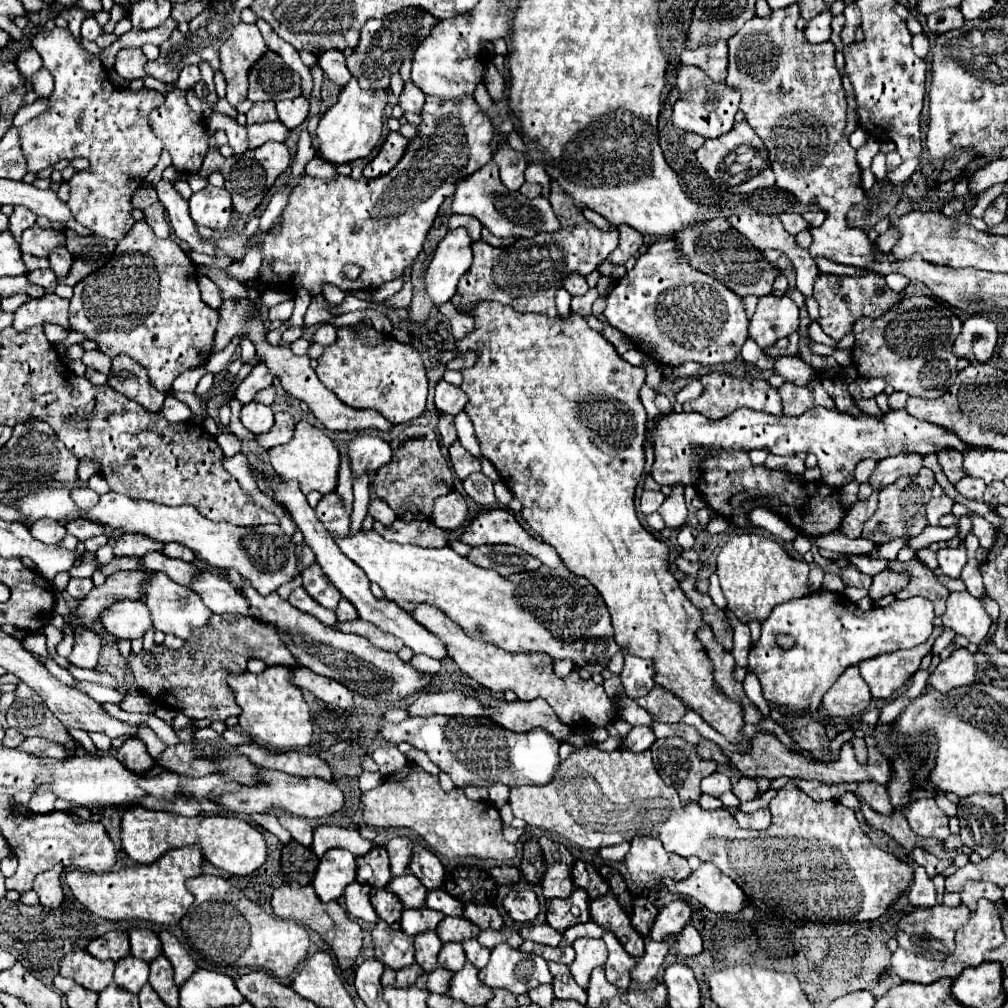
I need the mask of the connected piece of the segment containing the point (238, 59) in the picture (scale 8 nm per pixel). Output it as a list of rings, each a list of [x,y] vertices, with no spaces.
[[[239,22],[231,36],[219,50],[221,58],[221,72],[227,80],[227,102],[237,106],[239,102],[247,100],[249,90],[249,70],[251,66],[267,52],[263,36],[255,24]]]

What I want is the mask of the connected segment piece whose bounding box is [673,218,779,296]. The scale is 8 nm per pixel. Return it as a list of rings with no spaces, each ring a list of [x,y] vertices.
[[[725,218],[705,220],[699,226],[687,226],[685,230],[675,234],[675,250],[689,260],[689,264],[715,278],[729,290],[739,296],[763,296],[773,290],[773,282],[779,276],[779,270],[765,260],[765,256],[741,234],[737,232]]]

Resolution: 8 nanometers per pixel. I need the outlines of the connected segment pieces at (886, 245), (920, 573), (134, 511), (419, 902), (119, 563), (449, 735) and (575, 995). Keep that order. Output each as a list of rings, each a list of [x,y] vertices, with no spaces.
[[[889,228],[885,234],[881,234],[875,242],[875,246],[879,246],[881,252],[891,252],[891,248],[895,246],[895,242],[899,240],[899,232],[895,228]]]
[[[893,560],[891,570],[897,572],[911,572],[911,580],[907,584],[907,588],[903,588],[897,596],[899,598],[909,598],[909,596],[922,596],[934,602],[936,616],[942,616],[946,610],[946,600],[949,596],[949,590],[943,588],[937,578],[933,576],[933,572],[921,564],[919,560],[911,560],[911,562],[899,562]]]
[[[115,492],[103,494],[99,498],[99,504],[93,510],[85,512],[83,518],[95,520],[109,528],[123,528],[129,534],[139,532],[139,534],[151,536],[153,540],[183,544],[191,548],[197,558],[205,560],[207,564],[215,568],[223,568],[223,570],[237,568],[241,576],[249,578],[255,590],[259,590],[263,596],[275,592],[281,584],[291,582],[299,574],[297,544],[277,524],[241,528],[229,522],[211,522],[203,518],[191,506],[169,508],[169,506],[159,506],[159,504],[149,504],[149,502],[139,502],[139,500],[135,502]]]
[[[411,872],[391,878],[391,884],[387,886],[395,896],[399,896],[399,900],[403,902],[405,908],[423,908],[425,906],[425,898],[427,898],[427,888],[423,888],[423,884],[419,884],[419,880],[415,880],[415,876]]]
[[[115,556],[109,564],[101,564],[95,558],[95,568],[101,570],[105,576],[111,576],[111,574],[115,574],[119,570],[135,570],[135,572],[143,572],[145,570],[143,562],[137,556]]]
[[[427,716],[407,718],[399,724],[391,724],[385,718],[381,722],[383,738],[399,744],[409,742],[411,746],[427,752],[427,756],[451,776],[457,788],[485,786],[501,782],[509,788],[533,784],[543,786],[553,780],[559,768],[559,742],[543,730],[531,730],[515,734],[501,728],[491,718],[465,718],[465,716]]]
[[[549,962],[549,970],[553,974],[555,998],[559,998],[559,1000],[577,1000],[579,1004],[587,1002],[587,994],[573,980],[573,976],[569,972],[569,966],[559,964],[559,962]]]

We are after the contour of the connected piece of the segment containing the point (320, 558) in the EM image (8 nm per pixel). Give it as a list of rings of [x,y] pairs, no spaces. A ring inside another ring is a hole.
[[[277,478],[277,482],[271,482],[271,488],[275,488],[277,500],[291,512],[295,524],[299,526],[299,530],[301,530],[303,536],[305,536],[305,544],[315,552],[317,564],[323,568],[323,572],[325,572],[327,578],[333,582],[333,586],[339,588],[339,592],[357,608],[359,618],[363,618],[363,620],[375,624],[375,626],[377,626],[379,630],[383,630],[383,632],[389,632],[389,634],[397,636],[397,638],[401,638],[401,640],[405,642],[405,646],[409,646],[415,654],[427,654],[427,656],[431,656],[431,658],[435,658],[435,660],[443,660],[443,658],[449,656],[449,654],[447,654],[447,646],[445,646],[437,636],[433,636],[427,628],[419,626],[419,624],[411,618],[411,614],[407,614],[403,608],[399,608],[395,602],[391,602],[391,600],[387,600],[387,598],[381,598],[381,600],[379,600],[379,598],[375,598],[375,596],[371,594],[371,590],[369,590],[369,578],[365,576],[365,572],[363,572],[355,562],[351,562],[351,560],[339,550],[339,546],[337,546],[335,540],[331,538],[331,534],[329,534],[329,532],[323,528],[323,524],[317,520],[315,510],[307,504],[305,496],[299,492],[299,486],[295,486],[295,484],[285,484],[283,480]]]

